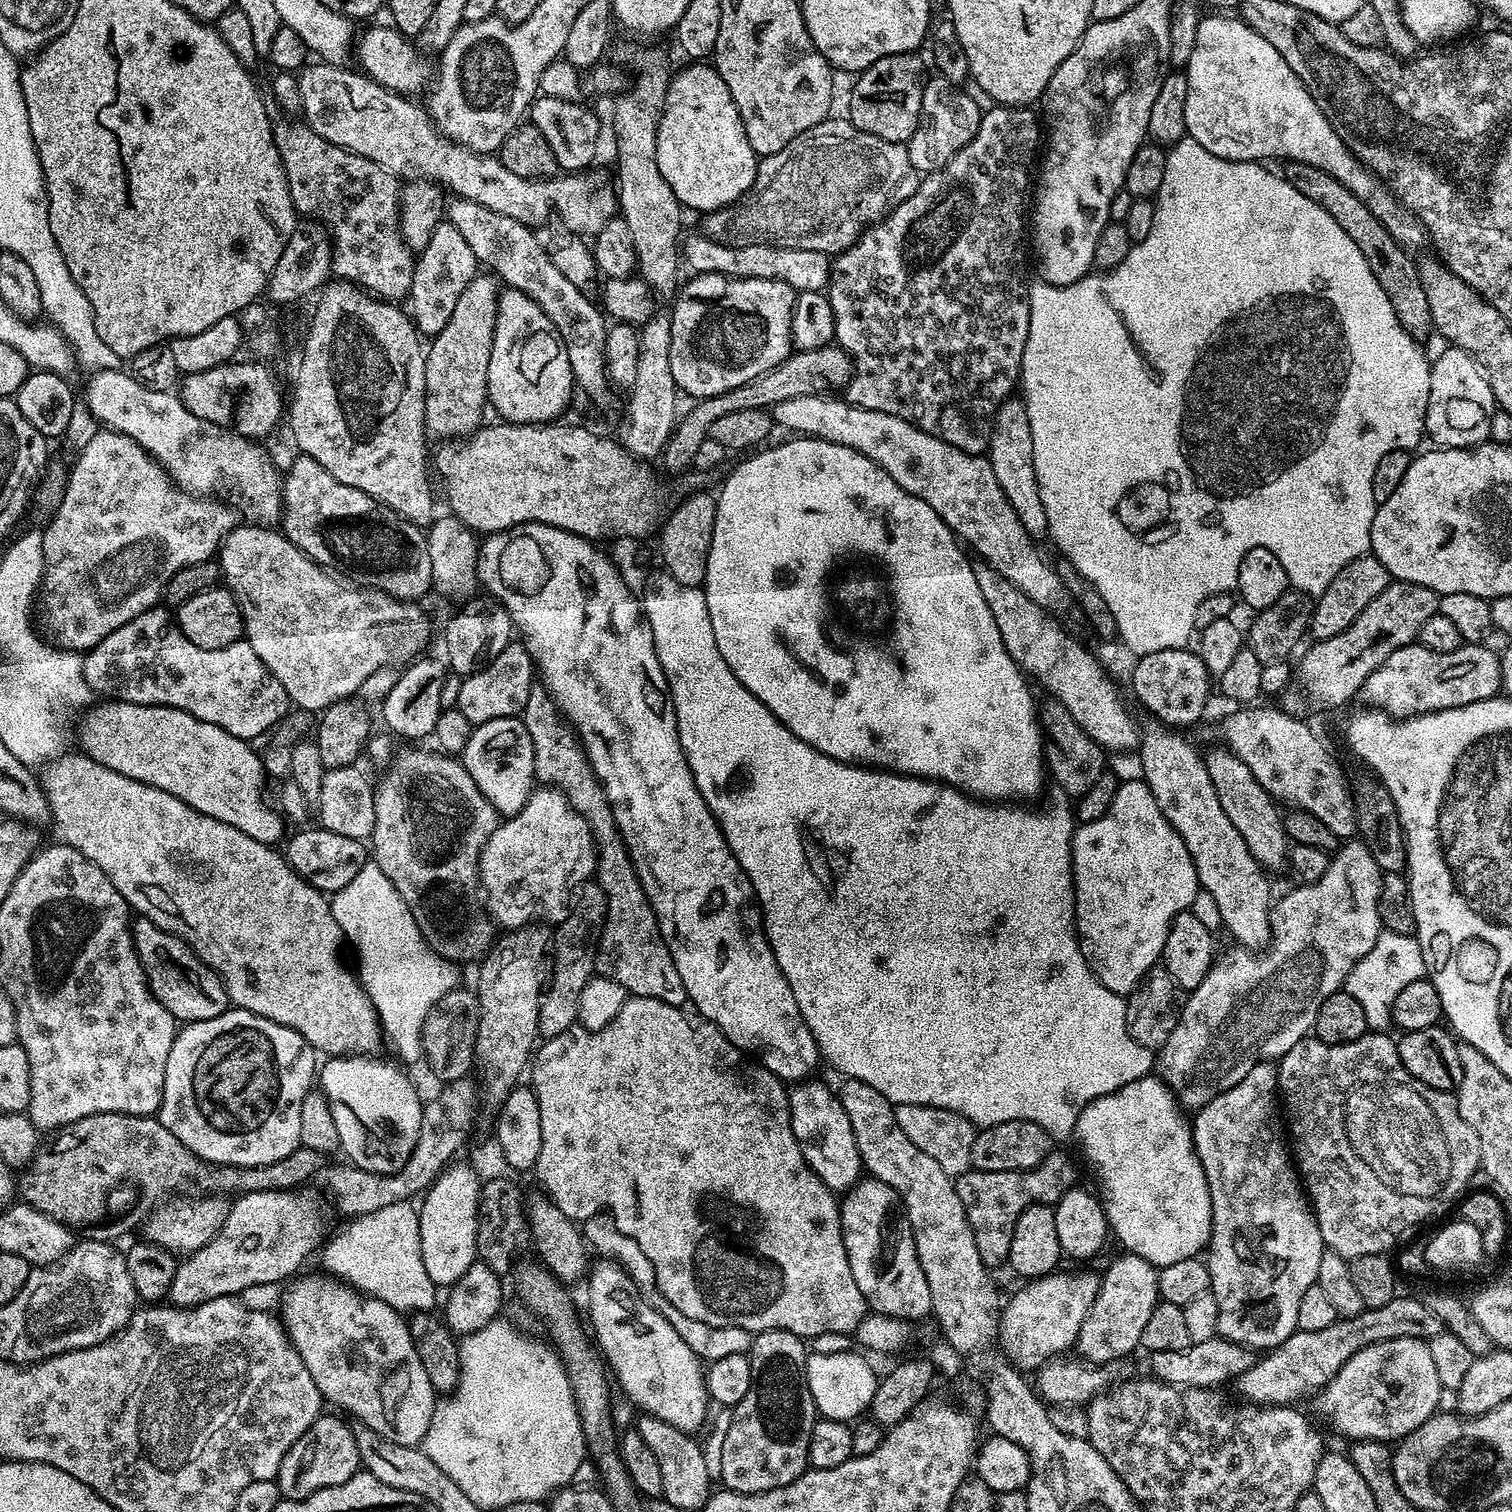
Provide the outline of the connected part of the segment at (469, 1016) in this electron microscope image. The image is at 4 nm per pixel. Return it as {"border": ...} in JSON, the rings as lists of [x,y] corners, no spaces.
{"border":[[[467,987],[455,988],[450,994],[446,994],[430,1010],[426,1022],[422,1026],[422,1050],[423,1059],[428,1060],[428,1068],[440,1079],[440,1082],[449,1080],[462,1080],[469,1075],[468,1071],[473,1071],[476,1063],[476,1039],[478,1038],[478,1028],[480,1022],[480,997],[475,991],[466,990]]]}

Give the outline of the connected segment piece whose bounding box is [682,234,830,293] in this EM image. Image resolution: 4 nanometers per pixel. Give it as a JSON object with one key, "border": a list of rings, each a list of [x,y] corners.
{"border":[[[685,235],[682,240],[682,260],[689,264],[693,273],[722,274],[730,278],[770,278],[786,282],[786,286],[801,292],[824,292],[830,275],[830,256],[818,250],[779,248],[773,244],[758,246],[726,246],[706,235]]]}

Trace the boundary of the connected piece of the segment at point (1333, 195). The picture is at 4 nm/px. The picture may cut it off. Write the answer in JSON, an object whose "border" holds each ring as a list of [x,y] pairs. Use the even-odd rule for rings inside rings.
{"border":[[[1288,162],[1283,165],[1283,168],[1284,180],[1290,182],[1294,186],[1294,190],[1298,190],[1298,194],[1310,198],[1310,202],[1318,202],[1318,206],[1322,206],[1338,222],[1338,226],[1342,226],[1342,230],[1346,230],[1350,234],[1354,244],[1362,250],[1362,254],[1370,262],[1370,270],[1374,274],[1374,278],[1378,278],[1382,290],[1386,290],[1386,294],[1394,306],[1394,312],[1398,314],[1401,326],[1410,335],[1417,338],[1423,338],[1427,332],[1431,333],[1433,327],[1430,302],[1426,302],[1426,290],[1420,281],[1420,269],[1417,261],[1415,259],[1412,261],[1408,257],[1411,256],[1409,249],[1405,248],[1403,244],[1399,244],[1390,234],[1390,230],[1386,230],[1386,226],[1382,226],[1382,222],[1378,222],[1378,218],[1374,218],[1374,214],[1370,214],[1370,210],[1364,205],[1362,198],[1358,198],[1353,192],[1346,190],[1346,186],[1342,186],[1342,182],[1338,182],[1338,178],[1334,178],[1334,174],[1326,174],[1326,170],[1318,170],[1318,166],[1310,166],[1306,162],[1297,164]]]}

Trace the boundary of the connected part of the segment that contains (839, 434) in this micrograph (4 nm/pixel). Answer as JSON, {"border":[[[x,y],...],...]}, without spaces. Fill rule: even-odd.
{"border":[[[832,394],[790,398],[781,404],[773,404],[770,411],[773,421],[779,427],[781,424],[789,428],[792,431],[789,433],[853,448],[882,466],[902,490],[933,507],[957,539],[974,554],[976,552],[979,559],[1048,612],[1061,614],[1071,606],[1070,594],[1053,567],[1044,564],[1035,546],[1037,543],[1026,534],[985,455],[958,450],[894,414],[859,408]]]}

